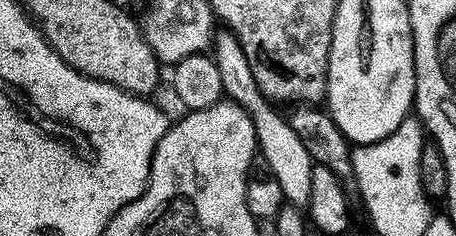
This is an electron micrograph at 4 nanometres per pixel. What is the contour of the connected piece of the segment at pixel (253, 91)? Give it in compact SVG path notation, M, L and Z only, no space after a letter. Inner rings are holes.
M233 31L215 32L212 38L212 58L218 71L220 71L220 83L223 94L229 100L243 105L246 108L246 116L254 120L254 130L258 136L258 148L260 157L270 161L269 172L279 179L286 177L309 178L312 168L310 154L305 149L302 139L291 127L285 116L277 113L270 99L265 97L256 83L256 75L252 75L252 67L240 47L238 37Z

